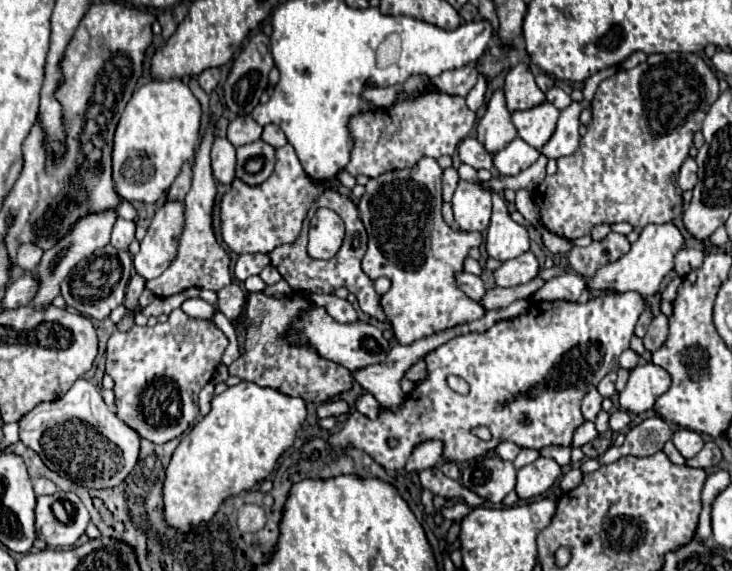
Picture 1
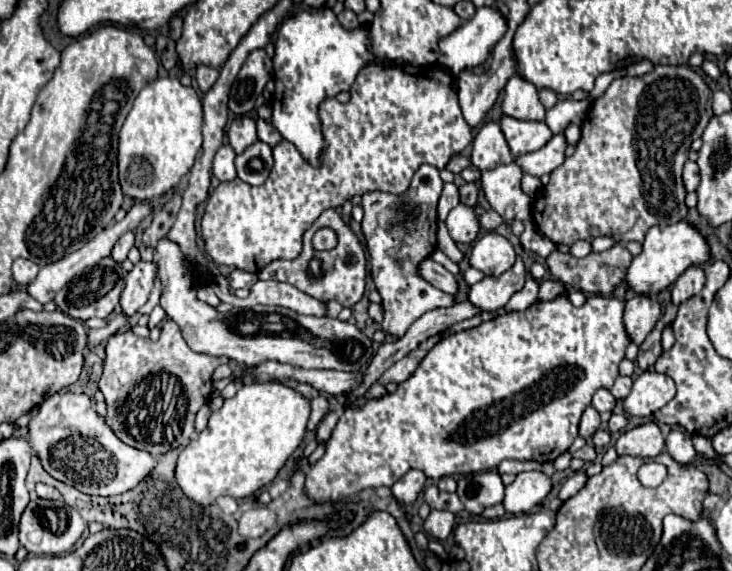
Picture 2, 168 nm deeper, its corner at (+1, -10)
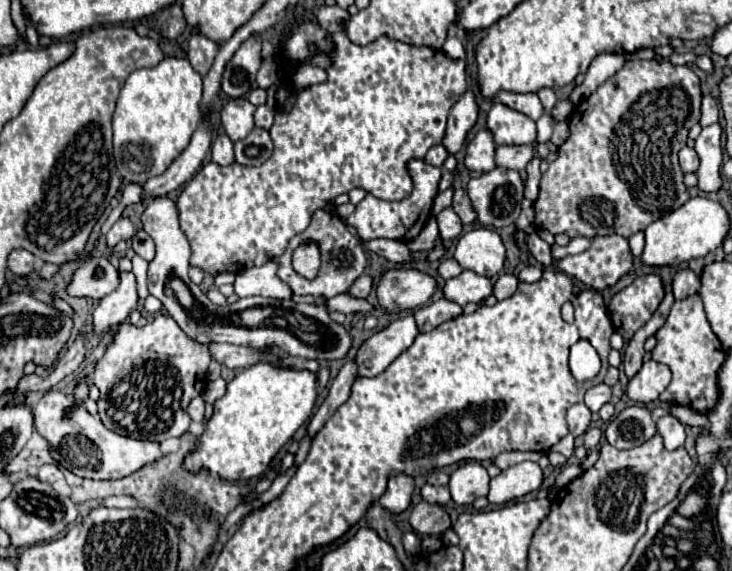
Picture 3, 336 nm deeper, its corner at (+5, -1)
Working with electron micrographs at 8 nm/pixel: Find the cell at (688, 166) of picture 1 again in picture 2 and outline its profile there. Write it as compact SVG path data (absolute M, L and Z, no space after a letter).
M687 160L683 166L683 184L685 184L687 192L695 192L697 184L699 184L699 170L697 170L697 164L691 160Z

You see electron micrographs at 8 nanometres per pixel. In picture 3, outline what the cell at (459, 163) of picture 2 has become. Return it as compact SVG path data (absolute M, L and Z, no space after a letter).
M435 145L433 149L427 151L427 155L425 155L425 163L435 165L435 167L441 167L443 161L447 159L447 155L449 155L449 153L445 153L445 147L443 147L443 145Z

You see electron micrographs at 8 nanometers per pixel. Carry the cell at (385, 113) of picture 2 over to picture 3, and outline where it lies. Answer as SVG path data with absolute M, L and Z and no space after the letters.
M331 33L331 41L333 41L333 49L327 53L333 61L331 67L327 67L327 81L325 83L319 83L319 85L309 85L301 91L295 93L295 103L289 111L277 111L275 113L275 123L271 127L271 139L275 143L275 151L273 155L269 157L267 163L263 163L261 167L245 167L245 165L239 165L239 163L231 163L227 167L221 167L217 163L207 163L201 167L201 171L185 185L185 189L181 191L179 199L177 199L177 209L179 209L179 225L181 225L181 231L185 233L189 245L191 245L191 267L197 267L205 273L211 273L211 275L217 275L217 273L223 273L223 271L229 271L229 273L241 273L249 267L259 267L259 265L265 265L269 259L275 259L275 257L281 257L289 245L289 239L301 231L305 231L305 227L309 225L309 219L313 215L313 211L325 207L329 201L333 201L337 195L341 193L349 193L351 189L359 187L359 189L365 189L367 193L379 197L379 199L385 199L385 201L401 201L405 199L411 189L413 189L413 183L411 183L411 177L405 169L407 161L409 159L421 159L425 157L425 153L431 149L431 145L439 145L441 143L441 137L445 133L445 125L447 125L447 115L449 115L449 109L451 105L465 93L467 89L467 81L465 81L465 61L463 59L451 59L449 55L445 55L443 51L439 49L431 49L431 47L415 47L415 45L407 45L403 41L395 41L395 39L389 39L387 35L381 35L379 39L375 39L373 43L361 47L361 45L355 45L347 33Z

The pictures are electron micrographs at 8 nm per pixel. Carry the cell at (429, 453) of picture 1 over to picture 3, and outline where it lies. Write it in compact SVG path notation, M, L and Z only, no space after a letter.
M409 475L393 477L387 485L385 495L379 499L379 505L391 513L403 513L411 505L413 487L415 487L413 477L409 477Z

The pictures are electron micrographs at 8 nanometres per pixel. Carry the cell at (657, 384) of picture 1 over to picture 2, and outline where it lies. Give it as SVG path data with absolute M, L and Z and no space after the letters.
M647 370L635 382L631 394L623 400L623 410L631 416L651 416L675 396L675 382L659 372Z

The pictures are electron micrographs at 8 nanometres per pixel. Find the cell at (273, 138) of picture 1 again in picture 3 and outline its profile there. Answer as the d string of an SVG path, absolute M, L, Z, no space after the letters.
M259 105L255 111L255 125L263 127L263 129L271 129L273 115L275 115L275 109L271 109L267 105Z

